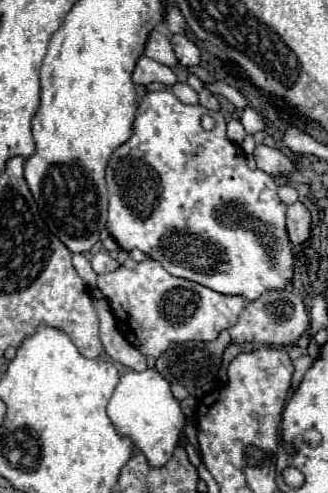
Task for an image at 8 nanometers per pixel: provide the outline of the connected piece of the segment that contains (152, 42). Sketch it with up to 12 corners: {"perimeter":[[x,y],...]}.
{"perimeter":[[152,30],[144,54],[160,64],[174,68],[168,36]]}

